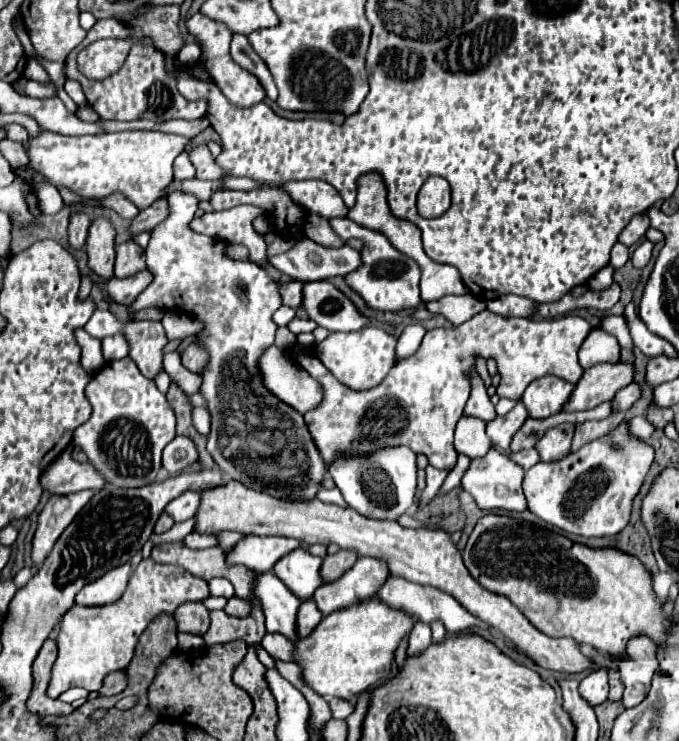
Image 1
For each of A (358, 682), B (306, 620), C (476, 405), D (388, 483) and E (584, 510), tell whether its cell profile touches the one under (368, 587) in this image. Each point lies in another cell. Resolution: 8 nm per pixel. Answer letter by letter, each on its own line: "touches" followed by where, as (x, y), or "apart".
A: touches (350, 604)
B: touches (317, 607)
C: apart
D: apart
E: apart

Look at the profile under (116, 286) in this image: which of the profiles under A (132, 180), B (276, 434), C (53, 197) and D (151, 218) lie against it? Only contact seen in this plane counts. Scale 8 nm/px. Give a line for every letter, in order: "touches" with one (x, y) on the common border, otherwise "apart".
A: apart
B: touches (145, 287)
C: apart
D: apart

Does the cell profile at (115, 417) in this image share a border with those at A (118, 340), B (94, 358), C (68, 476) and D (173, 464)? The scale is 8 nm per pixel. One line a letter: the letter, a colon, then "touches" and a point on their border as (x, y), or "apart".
A: touches (117, 359)
B: touches (99, 369)
C: touches (99, 471)
D: touches (164, 448)

